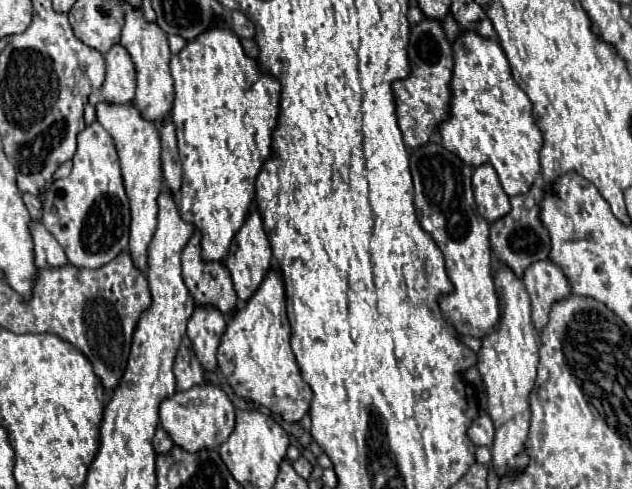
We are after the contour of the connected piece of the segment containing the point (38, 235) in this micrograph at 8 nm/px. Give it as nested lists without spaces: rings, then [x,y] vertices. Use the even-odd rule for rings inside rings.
[[[30,221],[30,233],[34,239],[34,261],[36,267],[62,267],[68,263],[64,249],[56,239],[46,231],[42,223]]]

